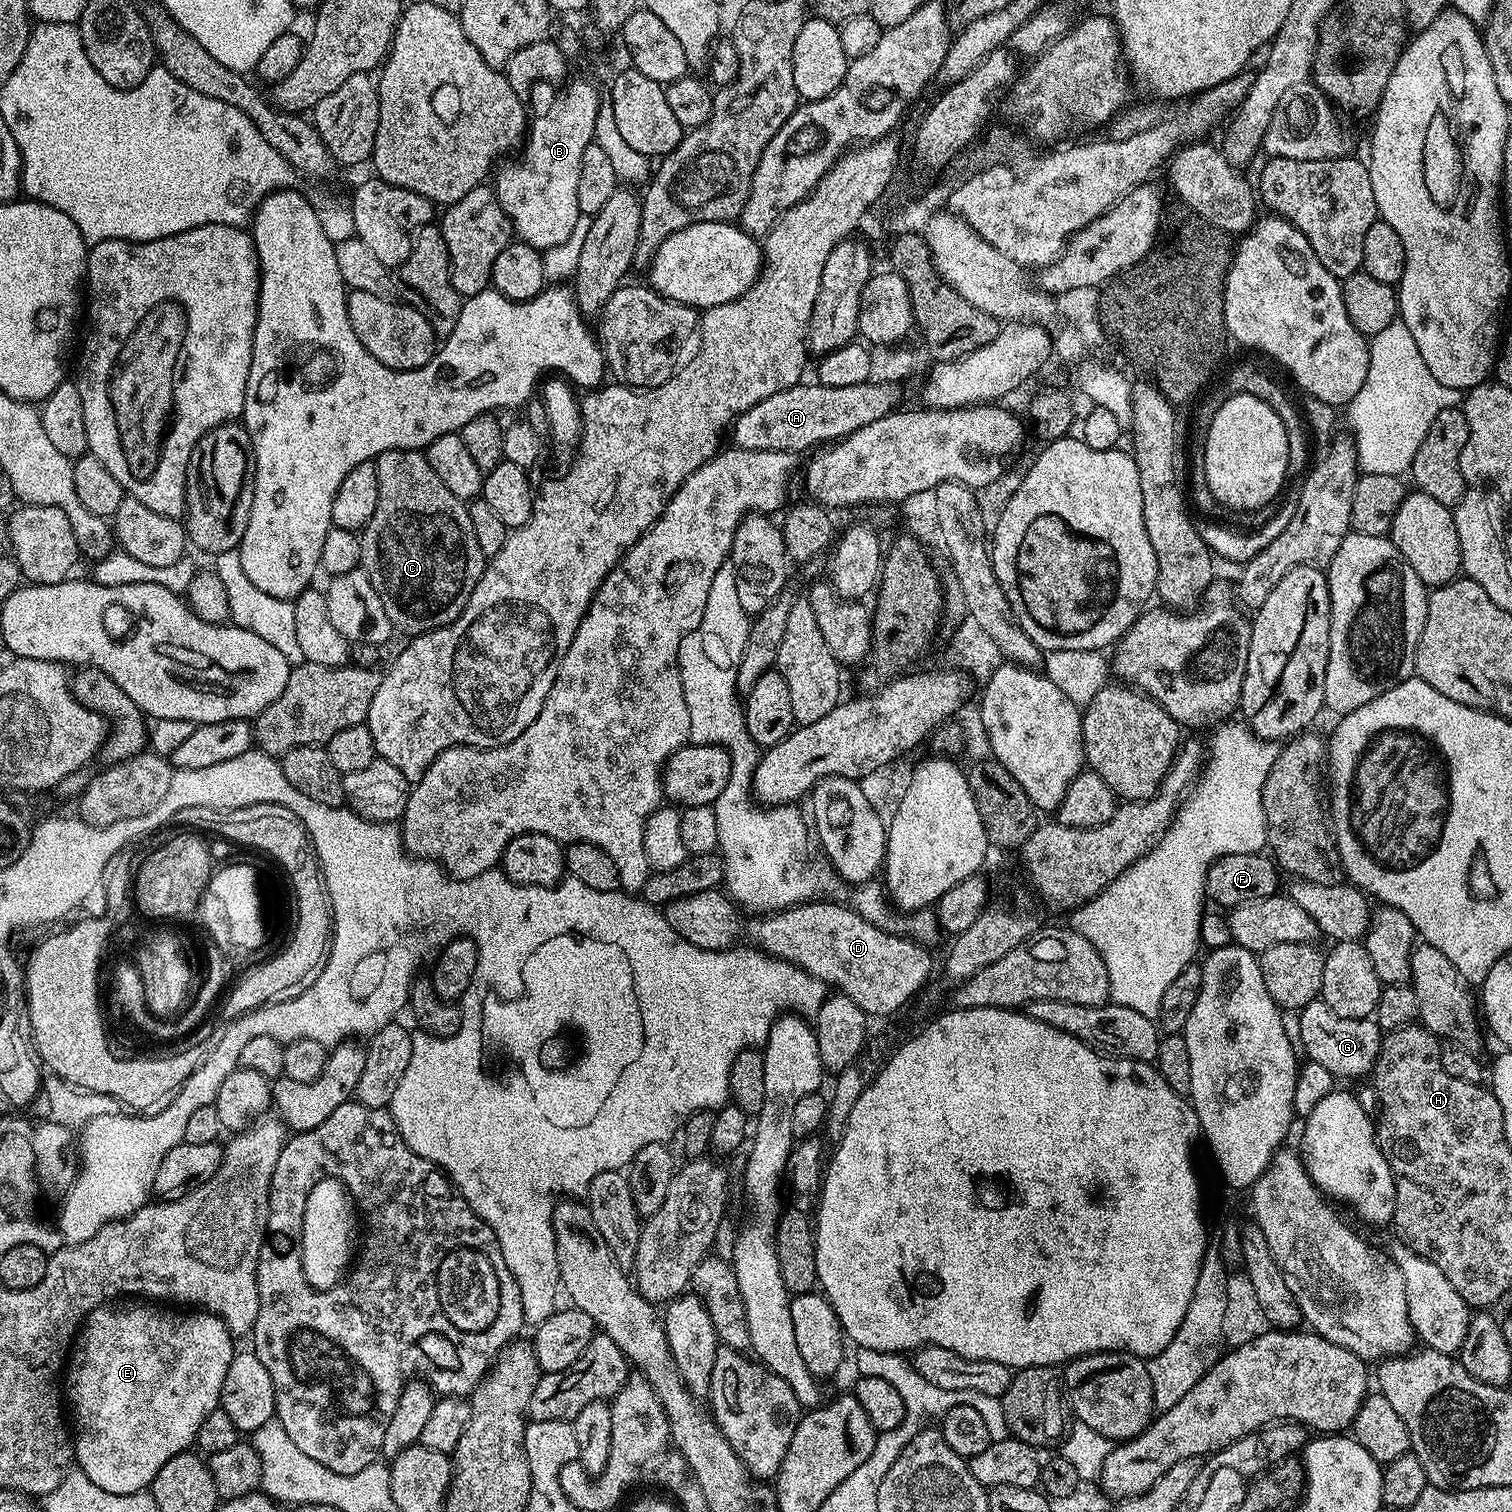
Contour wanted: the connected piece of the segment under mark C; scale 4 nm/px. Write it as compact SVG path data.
M388 448L374 463L378 470L378 506L374 506L370 522L359 533L360 567L370 578L378 598L382 598L393 629L419 634L447 628L462 614L486 567L486 557L478 546L478 538L474 538L468 504L446 490L423 451Z

